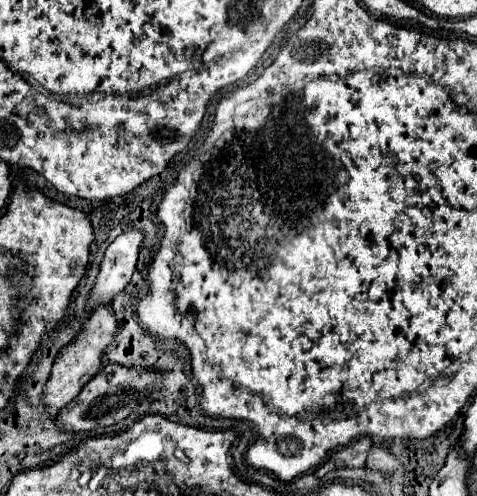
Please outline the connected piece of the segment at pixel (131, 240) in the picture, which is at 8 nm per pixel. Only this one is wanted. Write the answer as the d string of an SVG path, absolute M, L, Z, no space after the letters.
M129 230L109 244L99 268L97 284L91 294L91 302L89 302L91 306L109 304L113 296L131 282L143 240L145 240L145 232Z

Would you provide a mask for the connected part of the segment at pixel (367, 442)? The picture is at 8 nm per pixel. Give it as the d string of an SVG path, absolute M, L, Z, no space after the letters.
M361 436L359 440L347 444L345 448L337 450L327 464L323 464L315 474L317 476L323 476L327 472L331 472L333 468L339 468L339 466L353 466L353 468L361 468L365 466L365 458L367 458L367 450L371 446L371 438L369 436Z

